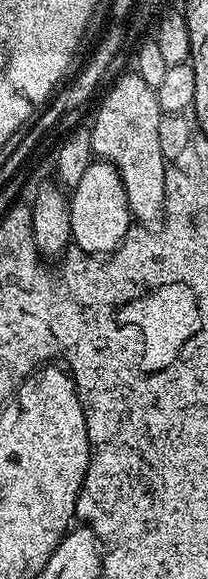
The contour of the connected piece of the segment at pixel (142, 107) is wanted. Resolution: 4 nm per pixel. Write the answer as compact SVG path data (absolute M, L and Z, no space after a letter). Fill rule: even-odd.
M120 73L102 91L103 99L95 110L95 119L89 122L92 155L113 163L117 168L125 184L125 196L131 205L132 215L143 224L158 223L164 217L167 204L169 162L163 157L157 137L161 111L155 92L156 87L145 84L139 74Z

